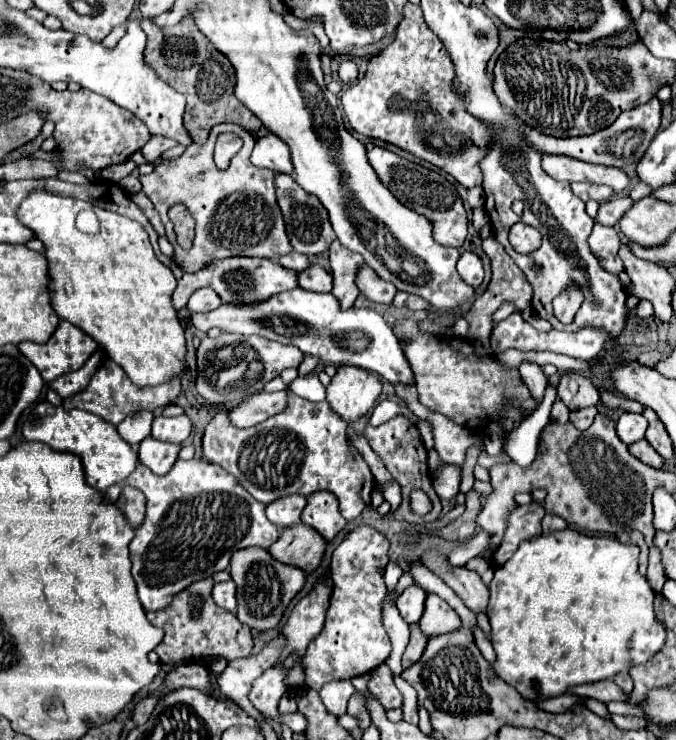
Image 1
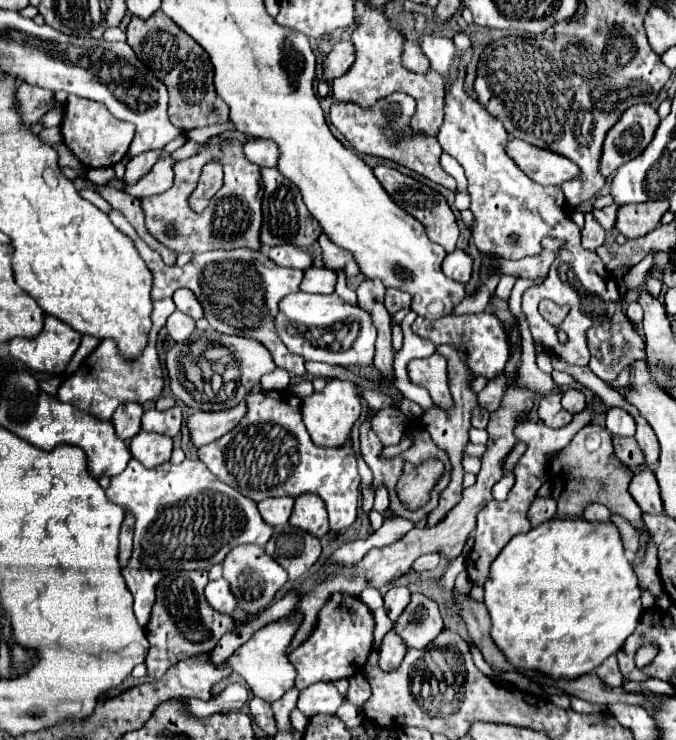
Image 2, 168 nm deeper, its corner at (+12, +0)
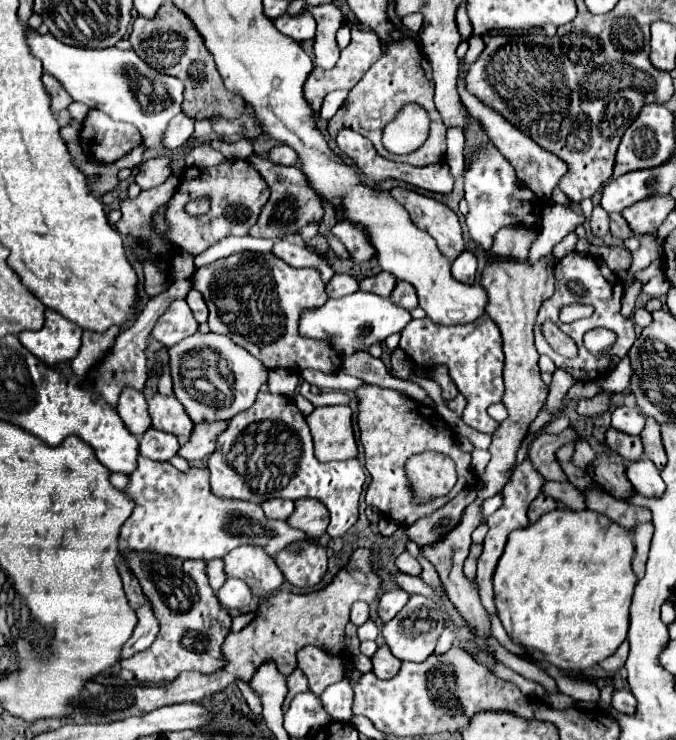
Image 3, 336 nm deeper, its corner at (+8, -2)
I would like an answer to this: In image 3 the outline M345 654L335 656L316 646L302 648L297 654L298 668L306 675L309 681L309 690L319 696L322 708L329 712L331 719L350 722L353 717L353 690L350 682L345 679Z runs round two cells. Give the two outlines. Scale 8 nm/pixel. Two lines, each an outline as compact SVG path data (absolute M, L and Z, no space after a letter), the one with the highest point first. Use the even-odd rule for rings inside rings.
M316 646L302 648L297 654L298 668L309 681L309 690L320 696L326 687L345 679L345 654L335 656Z
M347 679L326 687L319 699L331 719L350 722L353 717L353 690Z

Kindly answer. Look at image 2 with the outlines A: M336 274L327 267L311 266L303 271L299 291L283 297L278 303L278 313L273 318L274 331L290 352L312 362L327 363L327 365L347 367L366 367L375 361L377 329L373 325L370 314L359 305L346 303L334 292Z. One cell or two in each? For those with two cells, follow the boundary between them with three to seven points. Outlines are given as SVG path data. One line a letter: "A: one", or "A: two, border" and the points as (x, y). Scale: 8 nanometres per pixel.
A: two, border (299, 290), (313, 293), (333, 292)

